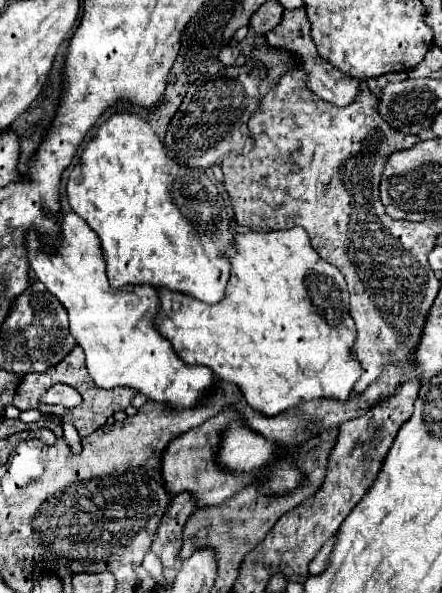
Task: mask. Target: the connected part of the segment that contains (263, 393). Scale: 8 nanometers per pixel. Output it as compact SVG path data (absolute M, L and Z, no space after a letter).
M300 226L278 232L238 234L236 244L238 256L234 256L226 300L222 304L206 304L178 292L160 292L160 314L156 318L160 332L166 334L186 364L208 366L222 380L236 384L246 404L264 416L278 416L308 400L348 400L362 370L354 356L356 326L348 312L350 300L342 272L312 250Z

